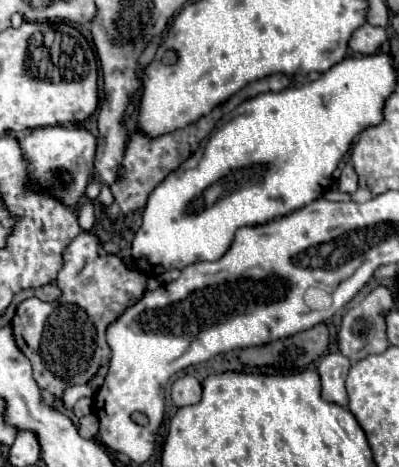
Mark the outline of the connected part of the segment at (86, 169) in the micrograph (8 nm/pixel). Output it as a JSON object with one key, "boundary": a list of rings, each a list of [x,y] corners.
{"boundary":[[[49,126],[31,130],[27,136],[21,136],[19,142],[23,144],[27,166],[31,168],[31,184],[37,188],[47,188],[51,196],[59,196],[63,204],[71,204],[71,208],[77,210],[93,172],[97,138],[85,128]]]}

